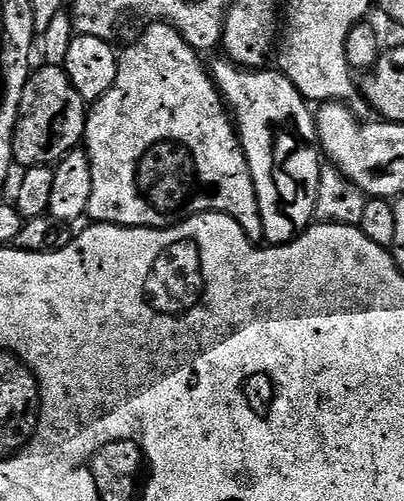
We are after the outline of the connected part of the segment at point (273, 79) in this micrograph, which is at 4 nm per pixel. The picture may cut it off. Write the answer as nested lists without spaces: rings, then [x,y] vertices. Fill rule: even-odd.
[[[221,59],[217,65],[217,73],[215,69],[215,80],[235,118],[241,147],[245,151],[245,158],[249,160],[249,170],[253,176],[253,186],[257,188],[257,202],[261,208],[261,226],[265,228],[264,240],[270,246],[275,246],[288,245],[314,224],[317,193],[323,176],[323,150],[319,144],[319,126],[314,110],[309,110],[310,102],[296,89],[291,79],[280,71],[272,71],[269,67],[243,69],[228,59]]]

